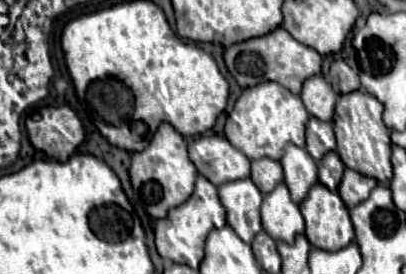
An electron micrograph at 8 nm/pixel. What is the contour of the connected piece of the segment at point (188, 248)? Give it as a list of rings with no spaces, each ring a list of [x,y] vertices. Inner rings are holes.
[[[198,175],[197,180],[195,180],[195,190],[193,190],[189,200],[185,204],[173,208],[167,214],[167,218],[161,220],[161,226],[163,226],[163,250],[167,250],[167,252],[171,250],[171,256],[173,256],[173,252],[181,252],[185,256],[203,254],[207,234],[214,228],[222,228],[226,224],[226,211],[219,202],[217,188],[205,176]]]

